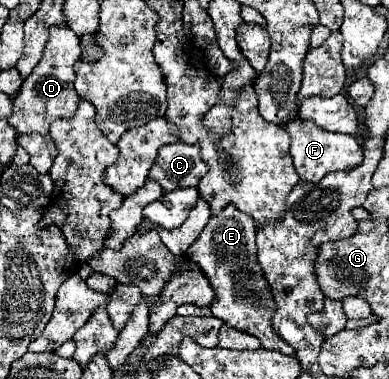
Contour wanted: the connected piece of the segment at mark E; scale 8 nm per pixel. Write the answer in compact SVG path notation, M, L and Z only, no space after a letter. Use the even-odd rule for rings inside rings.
M227 206L219 216L211 216L201 236L187 250L187 256L199 266L199 270L203 270L203 274L207 274L211 286L215 286L215 302L211 304L215 318L235 330L259 338L265 350L277 350L291 356L295 350L273 330L271 318L275 314L275 298L257 262L255 232L255 222L247 214L239 212L235 206Z

